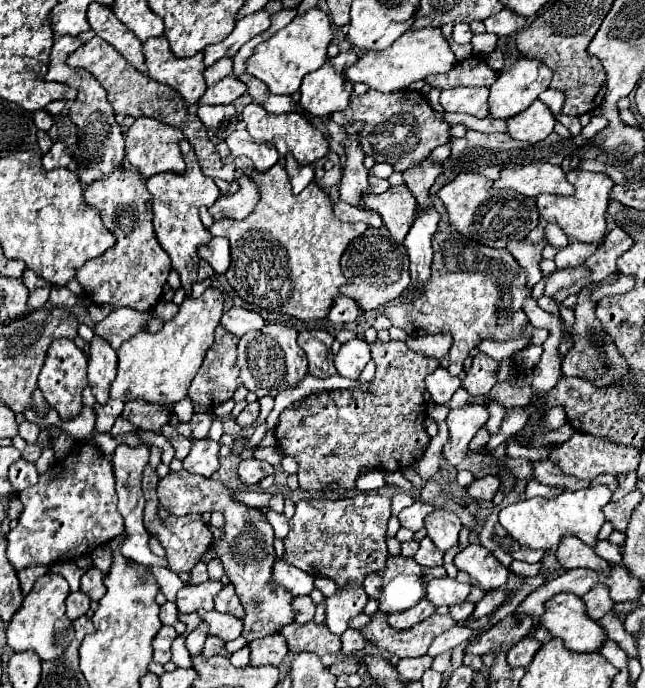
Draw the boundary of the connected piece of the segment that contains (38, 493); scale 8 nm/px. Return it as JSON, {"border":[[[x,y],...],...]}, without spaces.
{"border":[[[91,443],[75,445],[61,463],[39,475],[37,485],[21,491],[19,501],[23,503],[23,513],[17,527],[7,535],[7,557],[17,571],[29,565],[49,567],[53,563],[73,561],[123,533],[111,455],[103,455]]]}

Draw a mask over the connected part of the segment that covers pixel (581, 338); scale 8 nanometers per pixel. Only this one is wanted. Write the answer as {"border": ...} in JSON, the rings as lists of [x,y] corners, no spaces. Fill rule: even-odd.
{"border":[[[593,283],[585,285],[581,291],[579,291],[579,303],[575,307],[575,325],[573,325],[573,347],[569,349],[567,357],[563,359],[563,373],[565,377],[587,377],[591,379],[597,387],[605,387],[609,383],[617,383],[621,381],[621,377],[625,375],[627,371],[627,361],[619,355],[617,347],[611,343],[611,339],[607,337],[607,333],[603,331],[601,327],[601,321],[597,319],[595,315],[595,309],[597,309],[597,301],[591,299],[591,291],[593,291]]]}

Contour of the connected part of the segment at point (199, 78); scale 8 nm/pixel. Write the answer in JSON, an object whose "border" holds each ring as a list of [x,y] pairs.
{"border":[[[163,35],[151,37],[151,41],[143,43],[147,73],[155,81],[177,89],[177,93],[185,99],[185,103],[193,105],[205,93],[203,53],[179,59],[171,53],[167,43],[169,41]]]}

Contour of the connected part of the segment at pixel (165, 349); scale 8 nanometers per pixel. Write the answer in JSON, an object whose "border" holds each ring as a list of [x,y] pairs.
{"border":[[[207,287],[205,293],[197,299],[187,297],[179,313],[165,323],[159,333],[139,333],[127,339],[117,355],[119,355],[119,369],[117,377],[111,383],[111,399],[133,401],[143,399],[155,405],[175,405],[177,401],[187,397],[189,385],[199,371],[207,349],[213,343],[215,327],[223,315],[223,295],[215,287]]]}

